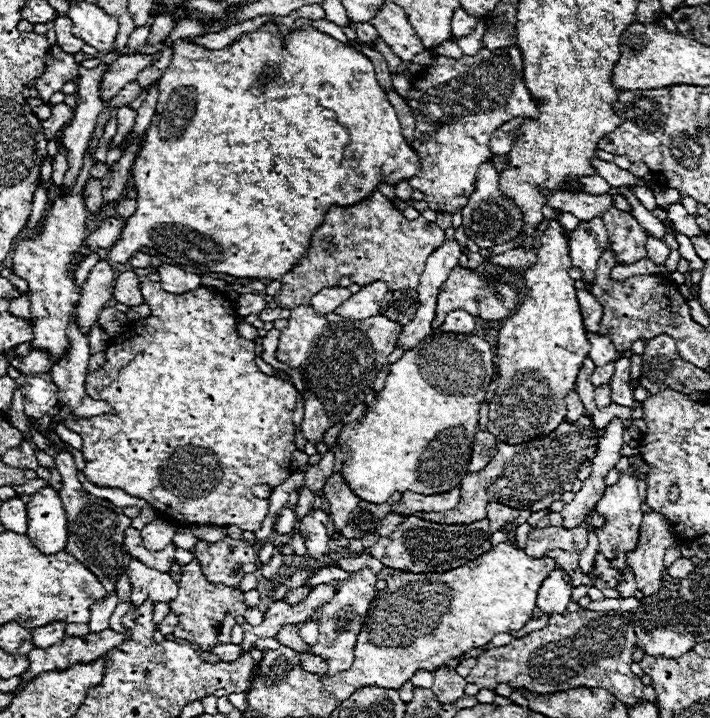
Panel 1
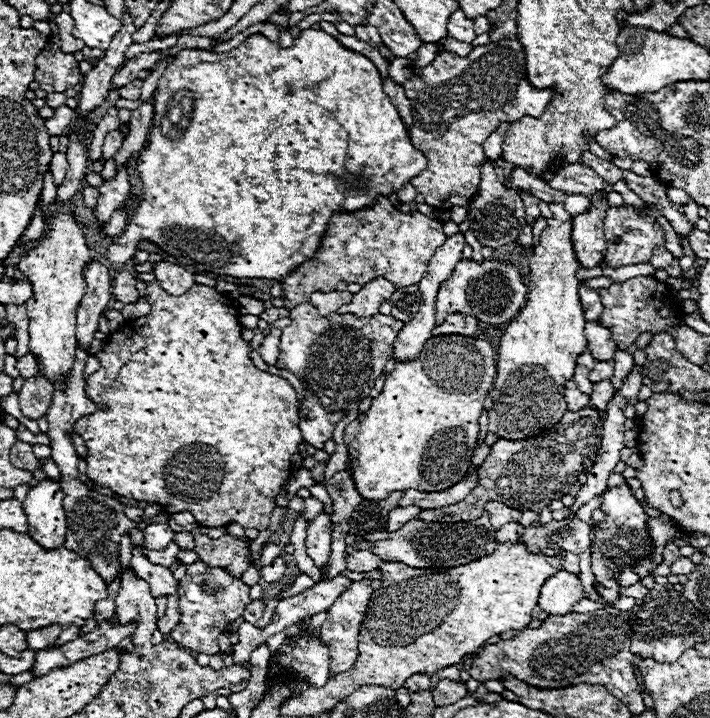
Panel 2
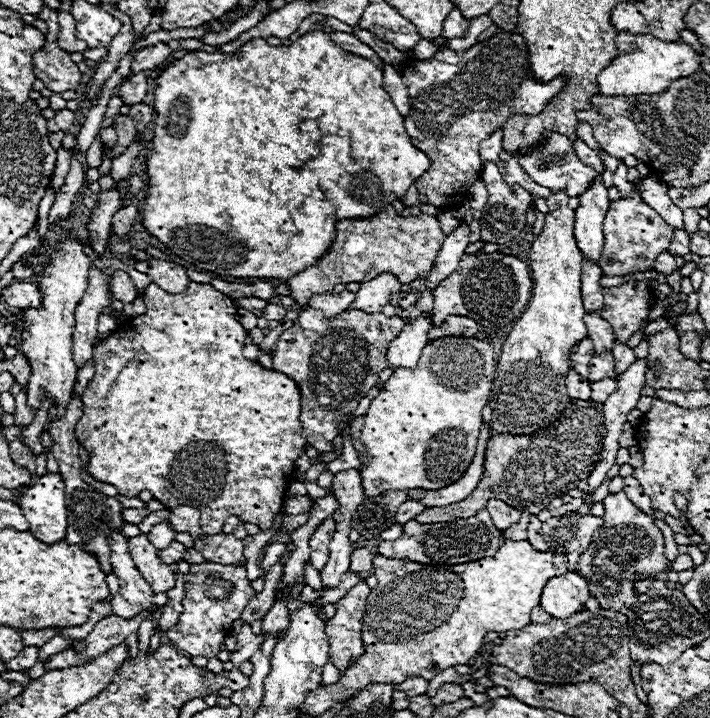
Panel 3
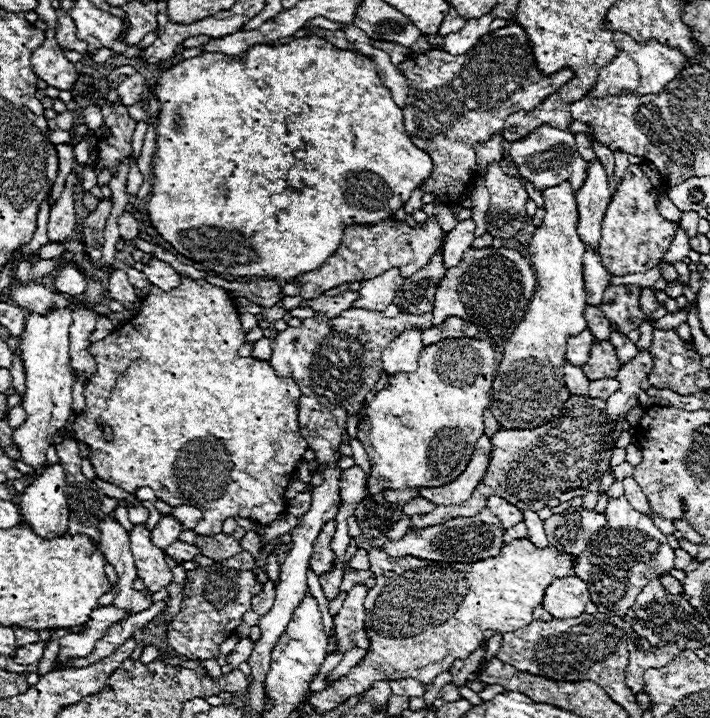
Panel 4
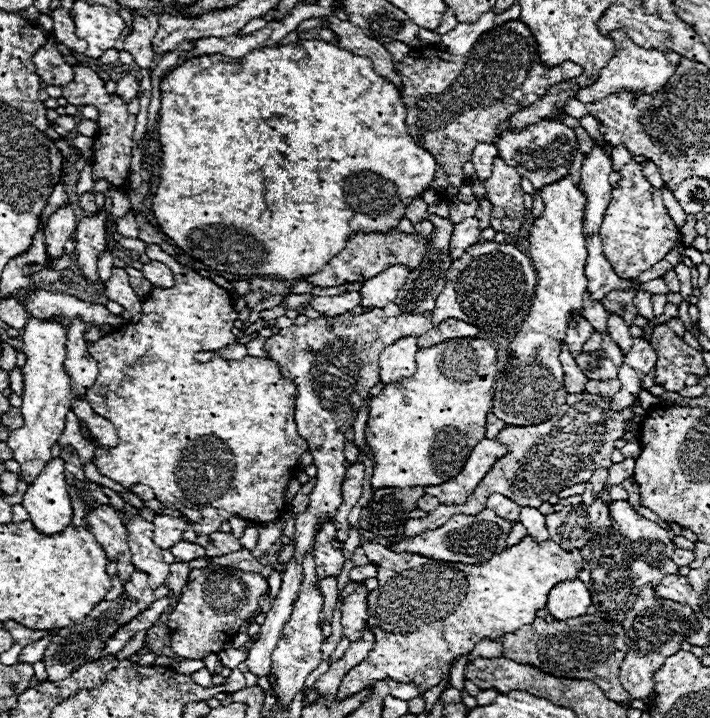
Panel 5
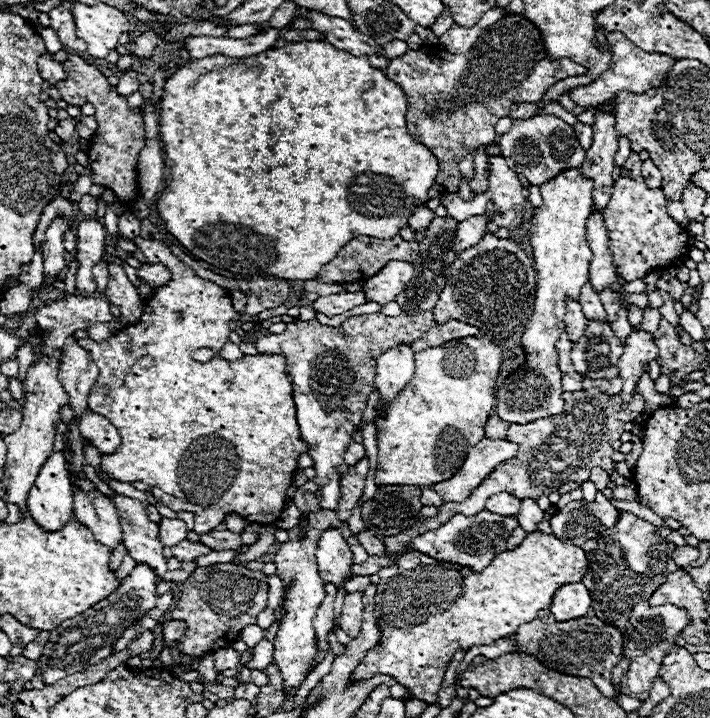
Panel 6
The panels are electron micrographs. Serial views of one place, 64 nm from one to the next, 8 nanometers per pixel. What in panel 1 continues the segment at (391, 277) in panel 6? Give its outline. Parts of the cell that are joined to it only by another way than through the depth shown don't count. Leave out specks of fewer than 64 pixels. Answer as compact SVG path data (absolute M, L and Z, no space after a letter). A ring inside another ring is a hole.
M382 280L366 284L362 286L360 292L352 294L344 304L340 304L340 308L336 308L336 314L348 316L352 320L364 320L364 318L376 316L380 314L380 302L388 290L390 288Z

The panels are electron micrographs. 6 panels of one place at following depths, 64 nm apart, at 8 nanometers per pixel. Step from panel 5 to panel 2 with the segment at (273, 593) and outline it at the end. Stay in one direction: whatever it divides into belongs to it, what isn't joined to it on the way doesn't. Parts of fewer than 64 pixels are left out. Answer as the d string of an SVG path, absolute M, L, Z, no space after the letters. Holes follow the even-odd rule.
M266 544L264 546L264 550L260 552L260 558L258 558L258 566L262 568L262 566L270 566L278 556L282 556L284 554L284 550L282 550L282 546L278 546L278 544Z

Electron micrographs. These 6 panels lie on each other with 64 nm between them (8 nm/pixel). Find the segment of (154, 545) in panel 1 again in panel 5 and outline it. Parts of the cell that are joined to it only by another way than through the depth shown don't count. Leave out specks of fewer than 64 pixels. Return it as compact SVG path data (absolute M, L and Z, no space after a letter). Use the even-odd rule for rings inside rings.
M158 514L154 524L156 524L156 544L160 544L160 548L172 548L176 542L182 540L182 534L188 528L188 524L182 518L164 514Z

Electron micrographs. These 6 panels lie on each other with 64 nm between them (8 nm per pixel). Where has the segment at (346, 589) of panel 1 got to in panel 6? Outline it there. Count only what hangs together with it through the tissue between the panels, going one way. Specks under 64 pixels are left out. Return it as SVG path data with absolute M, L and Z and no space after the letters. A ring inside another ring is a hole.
M362 592L346 594L342 616L340 616L340 626L350 638L356 638L360 628L362 628L362 612L364 612Z

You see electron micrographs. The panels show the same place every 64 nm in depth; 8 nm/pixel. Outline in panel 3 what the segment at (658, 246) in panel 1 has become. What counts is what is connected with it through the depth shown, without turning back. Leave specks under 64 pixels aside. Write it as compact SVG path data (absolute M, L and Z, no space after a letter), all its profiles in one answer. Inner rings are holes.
M662 252L658 258L656 258L656 264L654 264L654 270L668 276L676 270L676 264L674 264L674 258L668 254L668 252Z

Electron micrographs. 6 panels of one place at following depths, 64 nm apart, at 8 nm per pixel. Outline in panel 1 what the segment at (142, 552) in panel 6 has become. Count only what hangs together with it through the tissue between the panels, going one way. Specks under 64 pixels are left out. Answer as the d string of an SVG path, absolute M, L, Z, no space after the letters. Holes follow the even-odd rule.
M132 558L128 566L128 576L132 584L132 602L142 604L144 598L154 602L172 602L178 596L178 584L168 572L160 572L144 566L140 560Z

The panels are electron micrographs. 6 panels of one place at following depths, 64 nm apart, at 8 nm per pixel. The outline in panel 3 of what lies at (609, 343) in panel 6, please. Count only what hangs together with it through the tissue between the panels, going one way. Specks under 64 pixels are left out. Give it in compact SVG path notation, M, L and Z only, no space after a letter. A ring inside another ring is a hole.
M610 350L602 352L602 354L594 354L590 360L590 372L588 372L588 380L590 382L598 382L604 378L614 378L614 356Z

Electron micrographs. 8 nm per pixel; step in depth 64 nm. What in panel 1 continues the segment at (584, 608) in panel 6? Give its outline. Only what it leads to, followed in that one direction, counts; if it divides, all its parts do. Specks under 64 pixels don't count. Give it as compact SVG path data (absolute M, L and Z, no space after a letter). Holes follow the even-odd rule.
M558 568L540 586L536 604L544 614L564 614L572 602L572 590L572 578Z

